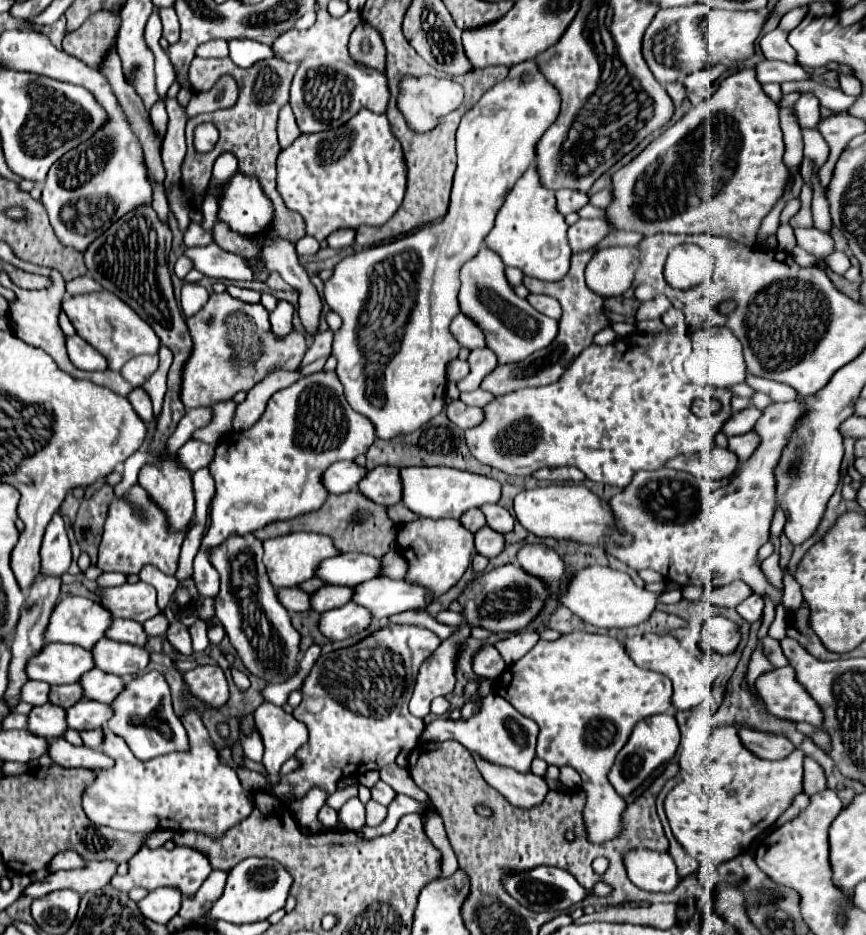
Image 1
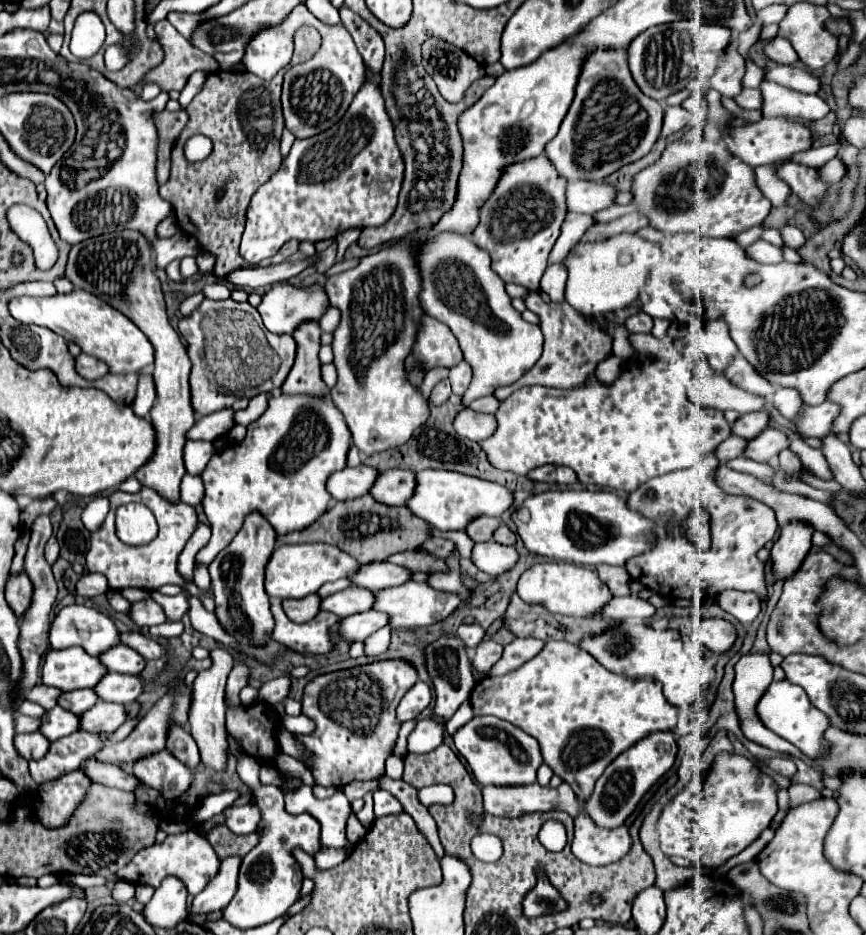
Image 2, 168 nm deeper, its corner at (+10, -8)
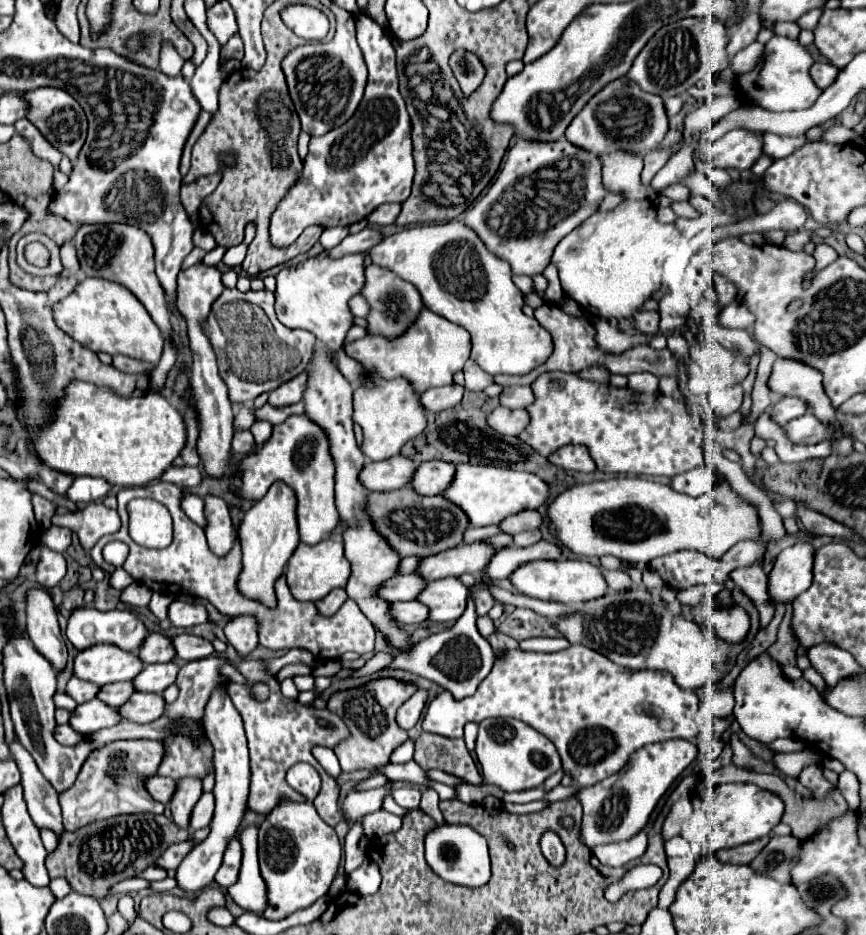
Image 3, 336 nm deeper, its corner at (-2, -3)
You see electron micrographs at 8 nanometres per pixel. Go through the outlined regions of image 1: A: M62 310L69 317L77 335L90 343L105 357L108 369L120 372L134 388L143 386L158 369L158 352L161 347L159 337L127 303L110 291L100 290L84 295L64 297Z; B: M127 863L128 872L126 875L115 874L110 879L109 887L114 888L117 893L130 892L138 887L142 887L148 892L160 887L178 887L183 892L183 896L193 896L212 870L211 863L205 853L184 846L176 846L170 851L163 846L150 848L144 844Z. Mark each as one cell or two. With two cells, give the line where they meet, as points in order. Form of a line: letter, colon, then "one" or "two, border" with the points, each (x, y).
A: two, border (157, 354), (144, 353), (133, 356), (120, 371)
B: one

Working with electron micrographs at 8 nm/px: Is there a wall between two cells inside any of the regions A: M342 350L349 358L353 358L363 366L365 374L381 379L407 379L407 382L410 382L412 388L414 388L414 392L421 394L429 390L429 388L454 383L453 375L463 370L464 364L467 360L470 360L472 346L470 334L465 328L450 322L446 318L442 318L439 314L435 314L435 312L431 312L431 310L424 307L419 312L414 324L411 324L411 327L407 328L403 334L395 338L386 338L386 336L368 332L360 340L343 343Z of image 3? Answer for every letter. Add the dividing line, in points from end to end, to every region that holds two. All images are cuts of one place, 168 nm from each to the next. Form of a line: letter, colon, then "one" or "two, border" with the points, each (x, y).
A: one

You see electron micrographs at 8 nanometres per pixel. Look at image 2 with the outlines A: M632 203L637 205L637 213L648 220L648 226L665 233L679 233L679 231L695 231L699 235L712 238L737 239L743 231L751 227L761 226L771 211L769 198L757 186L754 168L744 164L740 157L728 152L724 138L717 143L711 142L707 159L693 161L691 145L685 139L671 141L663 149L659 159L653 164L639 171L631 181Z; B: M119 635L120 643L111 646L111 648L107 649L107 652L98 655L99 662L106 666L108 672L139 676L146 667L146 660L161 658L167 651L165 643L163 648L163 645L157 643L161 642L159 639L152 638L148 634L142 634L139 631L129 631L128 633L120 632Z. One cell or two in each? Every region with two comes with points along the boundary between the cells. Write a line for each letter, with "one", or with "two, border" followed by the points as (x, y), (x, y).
A: one
B: two, border (120, 642), (133, 648), (145, 660)

